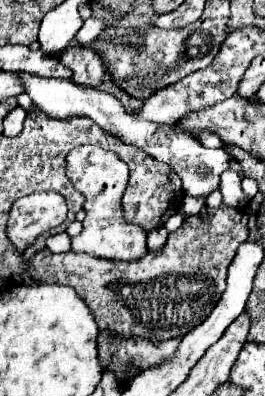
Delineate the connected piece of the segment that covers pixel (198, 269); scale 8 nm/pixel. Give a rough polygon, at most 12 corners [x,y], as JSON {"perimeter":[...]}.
{"perimeter":[[204,207],[128,263],[42,249],[100,329],[164,341],[212,313],[246,213]]}

